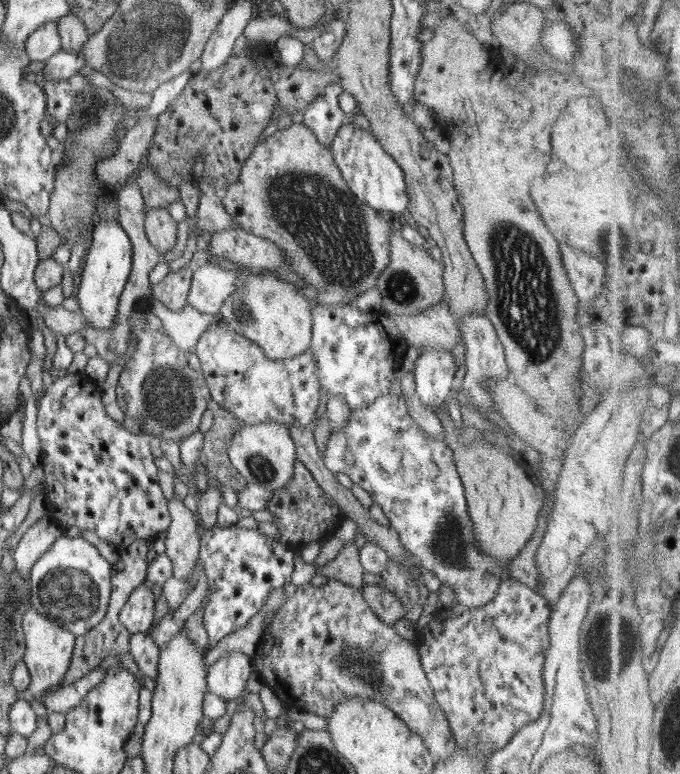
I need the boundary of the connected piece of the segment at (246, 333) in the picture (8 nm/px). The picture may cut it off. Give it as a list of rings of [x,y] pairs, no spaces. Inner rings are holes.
[[[239,265],[243,286],[224,301],[218,316],[234,332],[252,340],[264,355],[274,361],[298,357],[311,347],[312,314],[314,302],[306,299],[298,287],[281,282],[271,271],[252,270]]]

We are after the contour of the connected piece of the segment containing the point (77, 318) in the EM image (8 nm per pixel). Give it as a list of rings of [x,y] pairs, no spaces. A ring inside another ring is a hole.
[[[42,296],[38,301],[37,309],[42,317],[44,317],[46,327],[55,335],[66,337],[90,327],[90,322],[84,319],[81,312],[72,312],[60,305],[48,308]]]

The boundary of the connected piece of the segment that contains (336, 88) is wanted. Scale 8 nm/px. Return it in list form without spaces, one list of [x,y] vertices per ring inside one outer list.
[[[332,82],[329,84],[325,92],[318,95],[304,113],[304,124],[312,130],[312,133],[320,141],[320,144],[329,146],[332,144],[333,138],[340,128],[348,125],[352,118],[360,113],[359,107],[355,108],[354,114],[344,113],[340,109],[338,96],[343,92],[343,88],[339,84]]]

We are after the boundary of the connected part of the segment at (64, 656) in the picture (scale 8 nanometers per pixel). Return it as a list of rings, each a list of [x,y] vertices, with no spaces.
[[[30,606],[30,609],[24,613],[23,633],[25,634],[23,661],[29,670],[31,683],[29,689],[22,694],[24,698],[18,700],[29,702],[34,697],[40,699],[48,688],[57,685],[63,679],[73,655],[76,635],[54,620],[44,618],[34,606]]]

